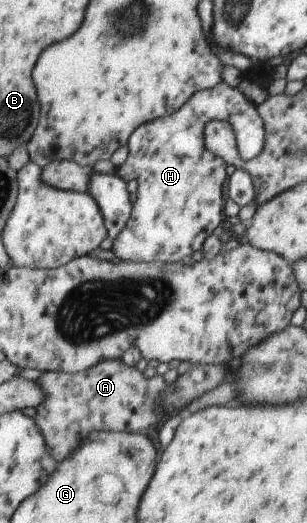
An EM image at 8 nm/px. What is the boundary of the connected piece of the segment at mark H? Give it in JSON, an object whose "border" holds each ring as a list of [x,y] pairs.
{"border":[[[219,82],[209,89],[196,91],[187,102],[172,114],[158,117],[140,125],[128,139],[128,156],[117,168],[122,179],[136,179],[137,199],[124,230],[113,240],[112,251],[128,262],[181,262],[183,257],[198,257],[205,238],[223,221],[223,181],[226,161],[215,156],[204,144],[205,126],[213,119],[229,121],[233,126],[241,159],[253,159],[264,146],[264,123],[256,105],[237,87]]]}

